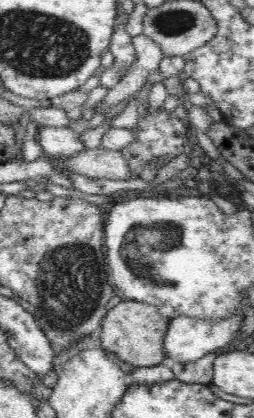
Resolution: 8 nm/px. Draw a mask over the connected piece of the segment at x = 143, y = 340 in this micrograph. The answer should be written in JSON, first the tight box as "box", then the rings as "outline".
{"box":[100,299,169,367],"outline":[[[123,299],[106,312],[100,326],[100,348],[116,354],[131,366],[152,367],[169,362],[164,352],[164,338],[167,336],[169,318],[165,318],[157,307],[133,299]]]}

